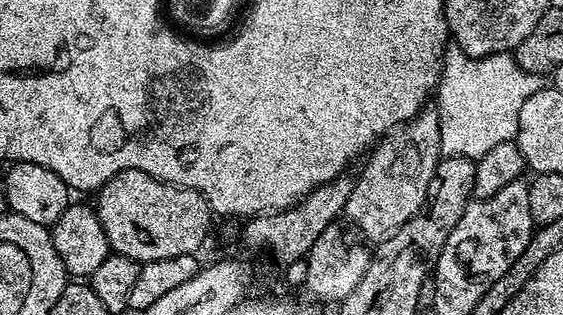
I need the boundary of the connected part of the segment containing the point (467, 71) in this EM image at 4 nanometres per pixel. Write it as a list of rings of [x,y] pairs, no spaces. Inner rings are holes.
[[[448,46],[443,52],[443,72],[439,74],[437,88],[440,156],[456,155],[477,161],[489,153],[489,149],[512,142],[519,133],[521,105],[525,105],[525,101],[529,101],[529,97],[533,97],[544,83],[544,76],[525,73],[525,69],[517,65],[514,54],[474,59],[460,47]]]

